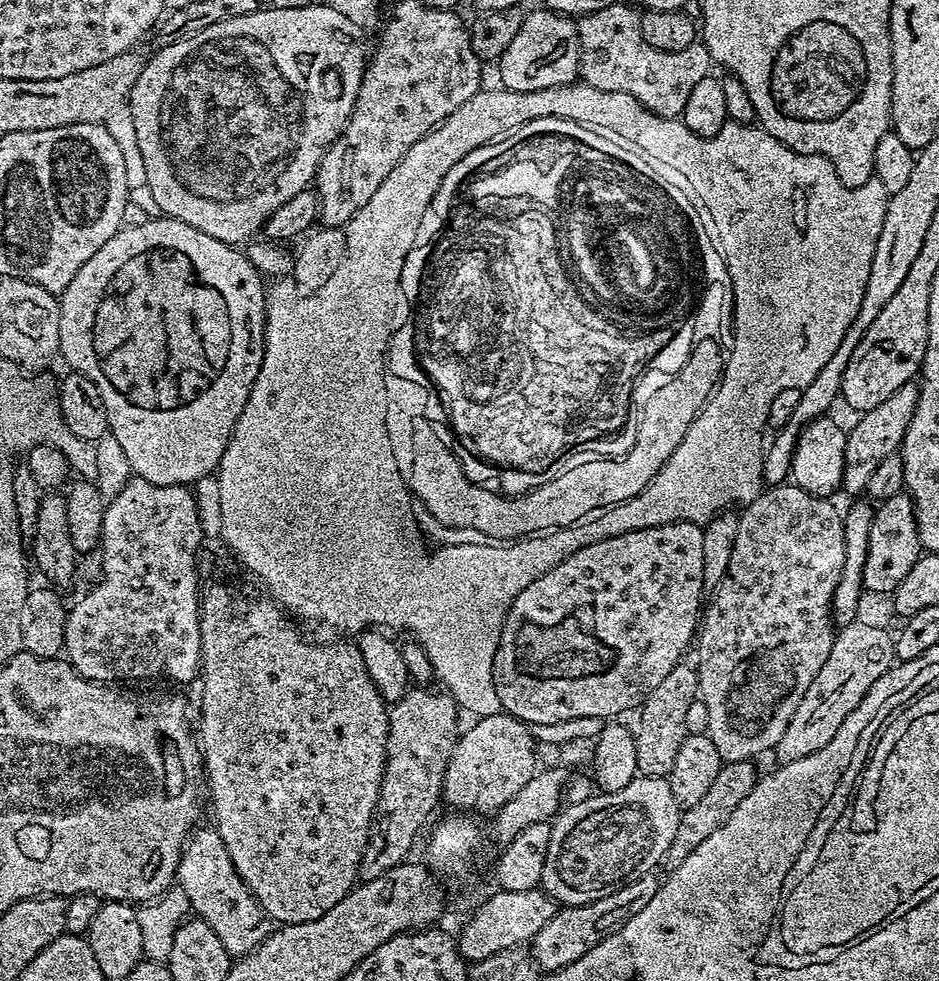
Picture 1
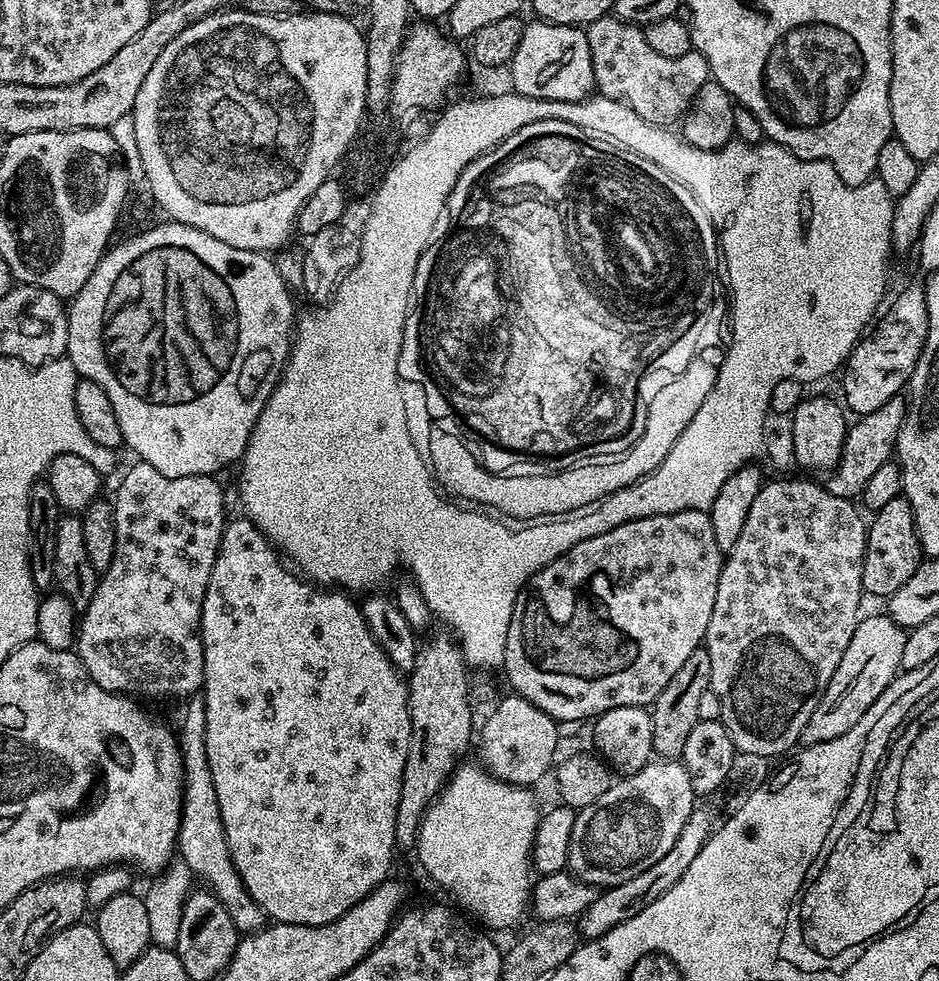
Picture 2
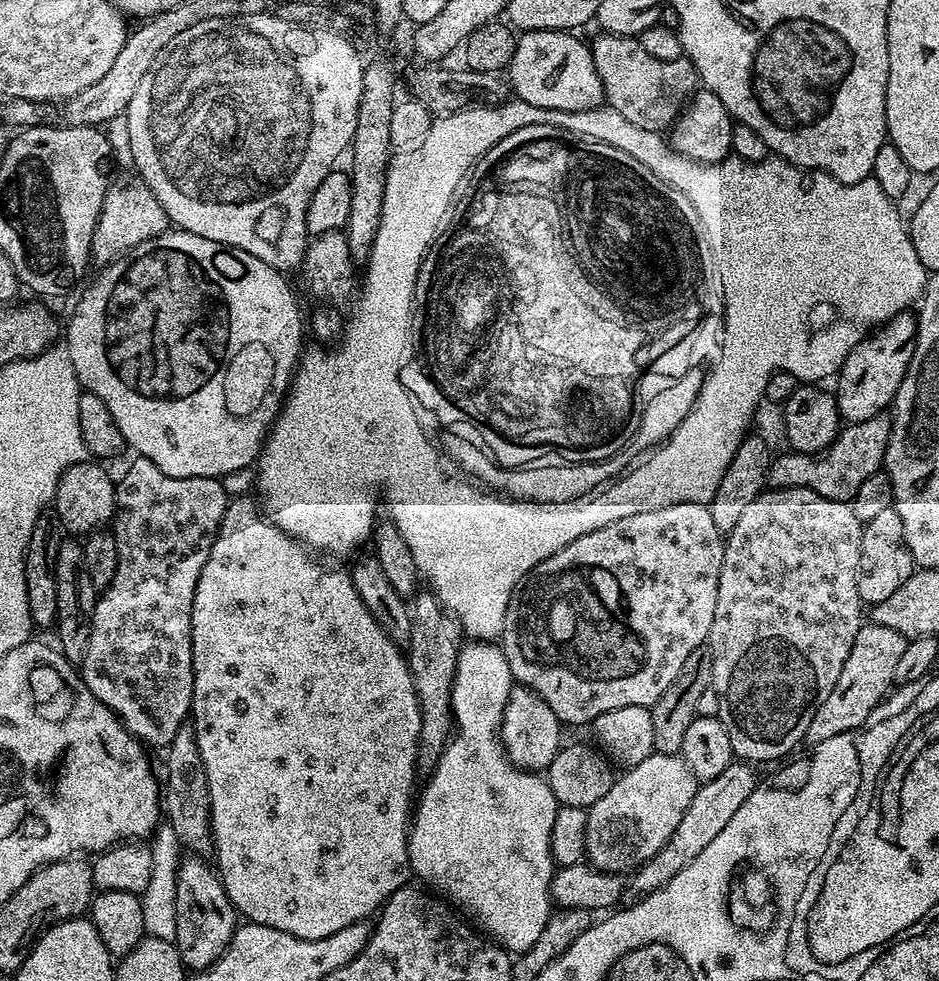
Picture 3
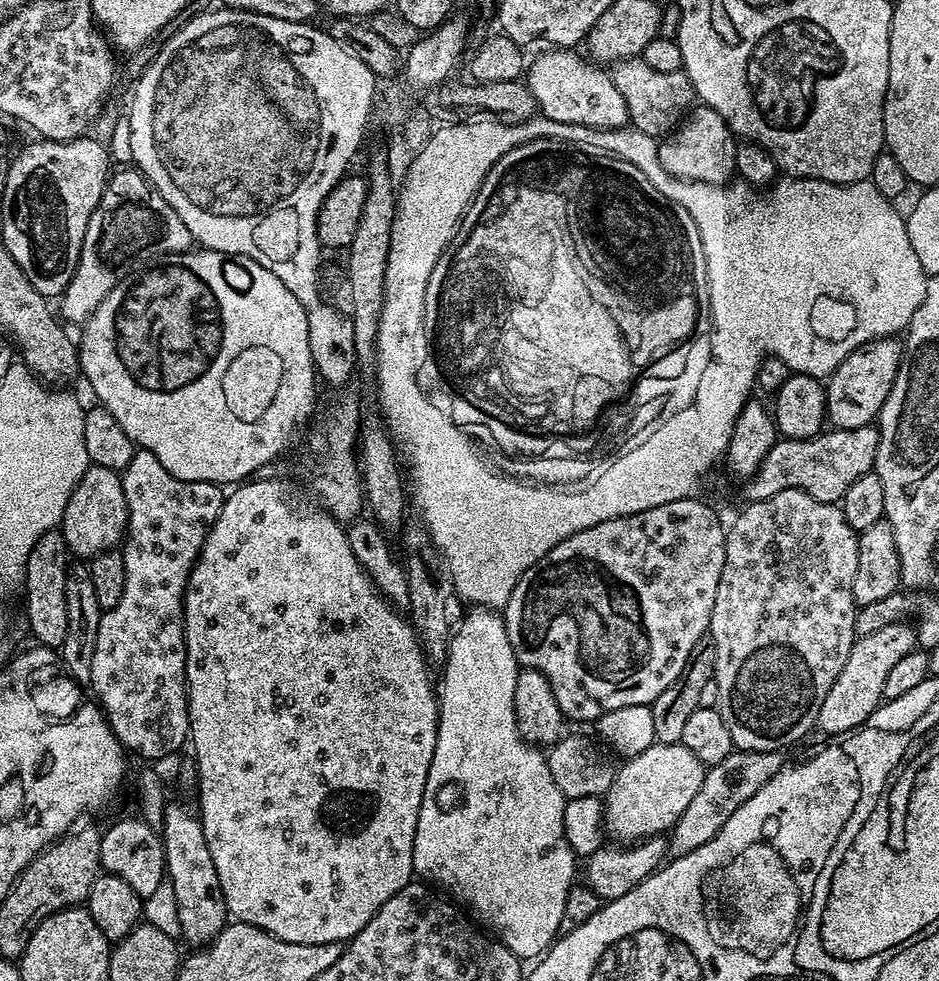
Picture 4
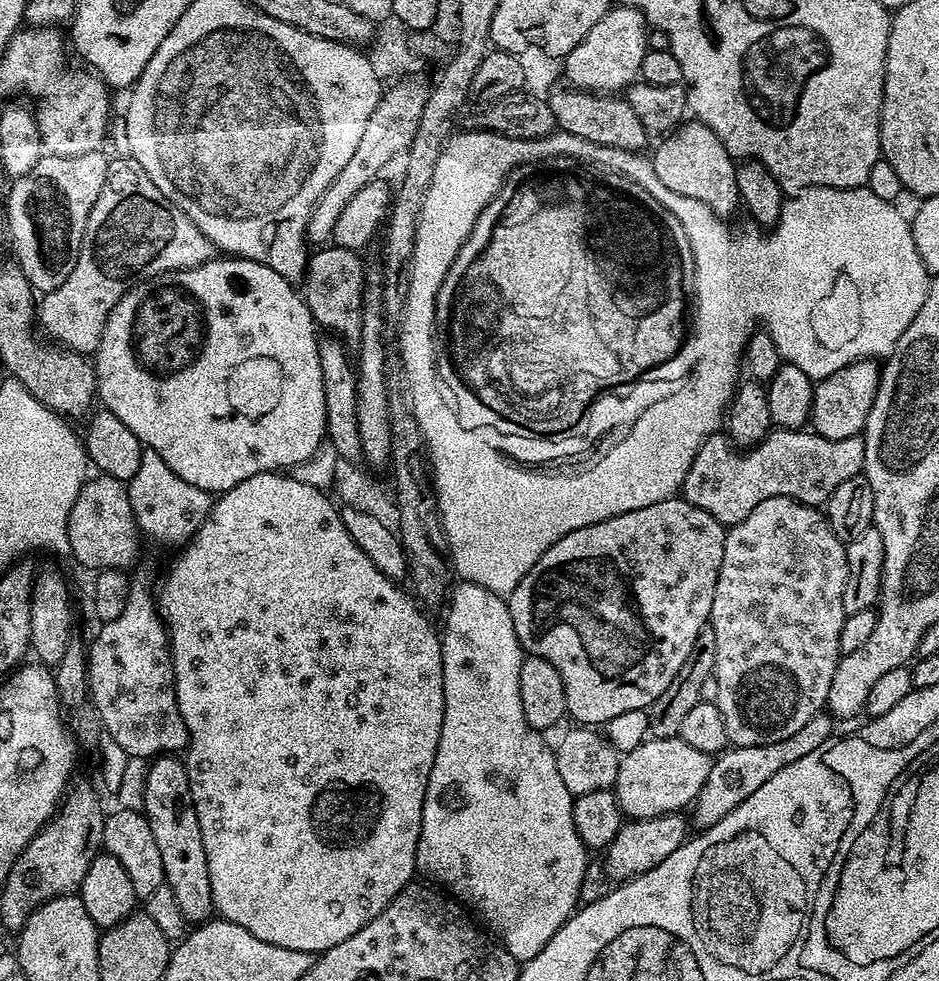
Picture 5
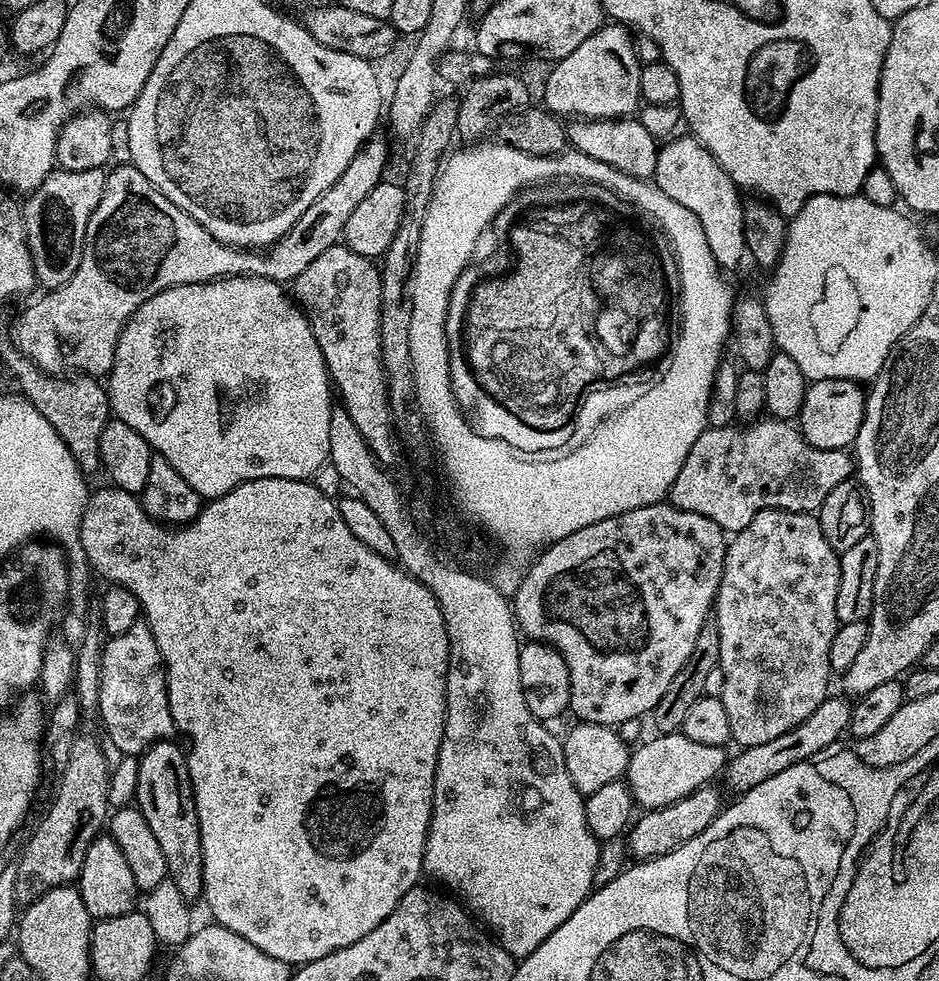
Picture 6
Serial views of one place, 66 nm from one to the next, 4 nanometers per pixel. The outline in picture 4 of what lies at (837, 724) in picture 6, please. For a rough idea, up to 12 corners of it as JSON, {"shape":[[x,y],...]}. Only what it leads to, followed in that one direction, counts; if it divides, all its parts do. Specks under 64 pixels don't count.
{"shape":[[733,750],[667,837],[668,856],[706,846],[786,767],[783,751]]}

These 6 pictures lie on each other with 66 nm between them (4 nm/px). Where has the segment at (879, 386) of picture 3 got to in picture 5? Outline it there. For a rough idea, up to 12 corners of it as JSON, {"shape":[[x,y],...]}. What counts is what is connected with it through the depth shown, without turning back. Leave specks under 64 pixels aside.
{"shape":[[856,360],[812,390],[811,431],[861,435],[881,365]]}

